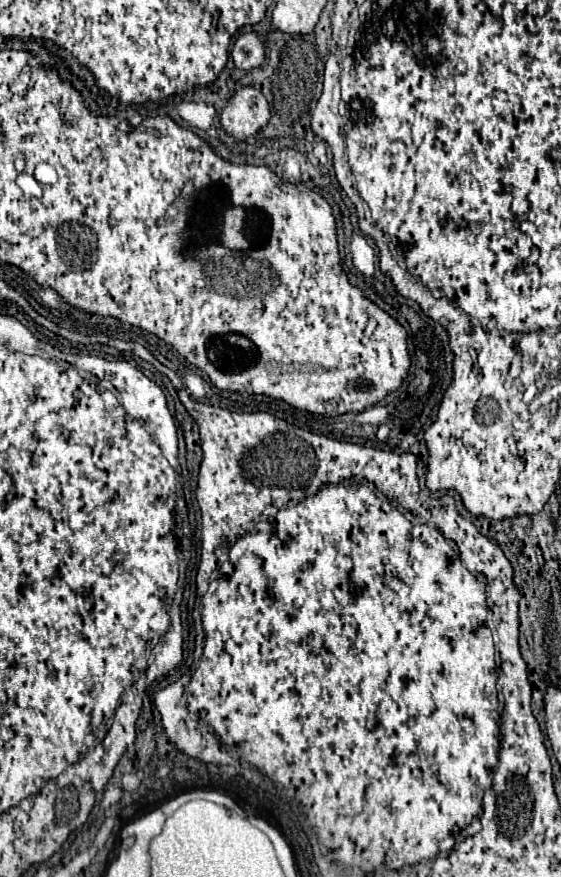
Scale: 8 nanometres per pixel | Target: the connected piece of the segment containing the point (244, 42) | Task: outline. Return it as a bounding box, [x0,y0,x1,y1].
[232,32,264,70]

